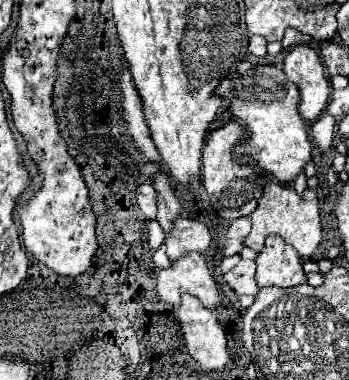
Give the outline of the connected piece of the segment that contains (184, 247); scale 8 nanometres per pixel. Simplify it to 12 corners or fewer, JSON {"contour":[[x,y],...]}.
{"contour":[[180,218],[166,236],[168,258],[204,254],[210,228],[196,218]]}

